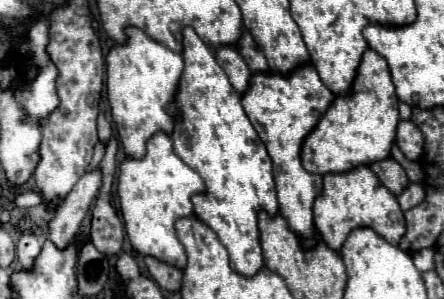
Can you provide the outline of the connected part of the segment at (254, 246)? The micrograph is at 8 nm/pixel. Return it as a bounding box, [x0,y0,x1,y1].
[170,28,278,276]

